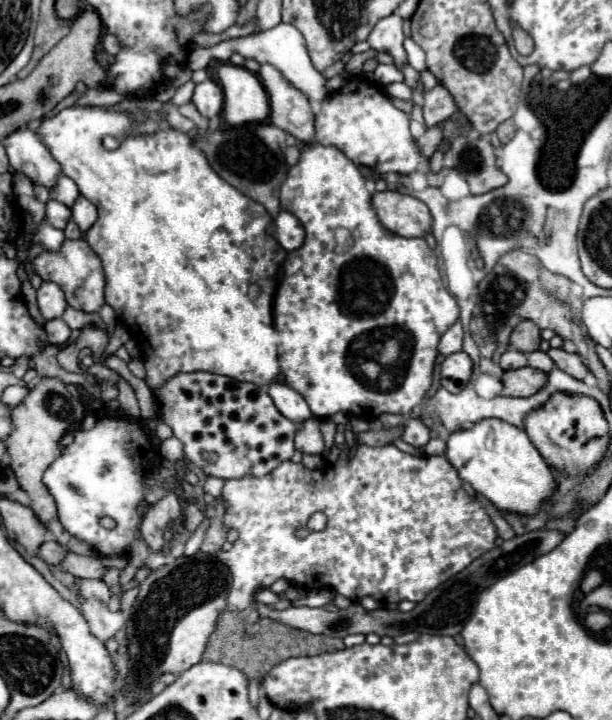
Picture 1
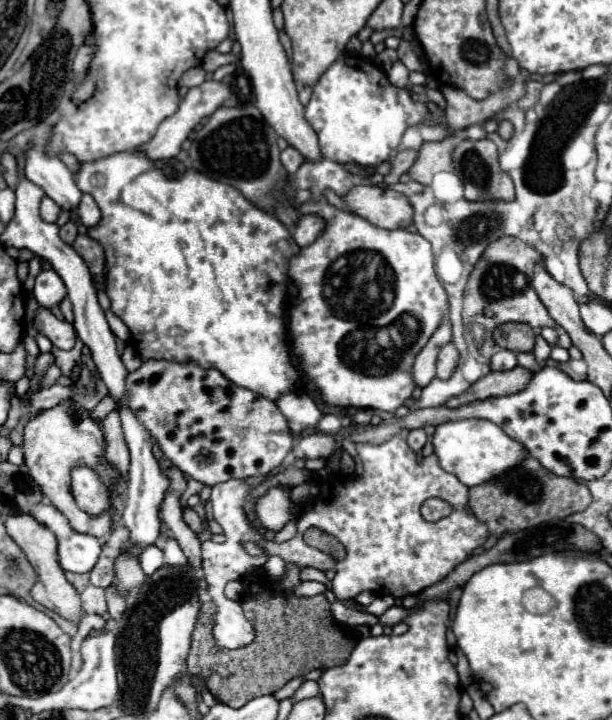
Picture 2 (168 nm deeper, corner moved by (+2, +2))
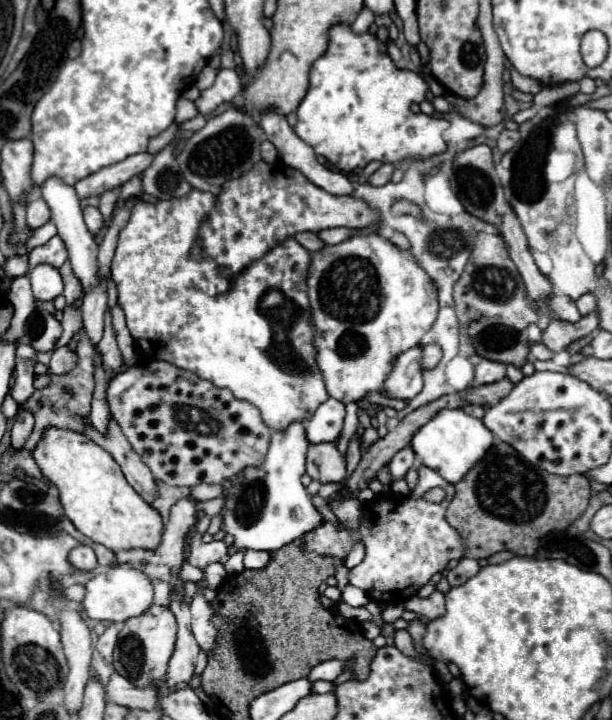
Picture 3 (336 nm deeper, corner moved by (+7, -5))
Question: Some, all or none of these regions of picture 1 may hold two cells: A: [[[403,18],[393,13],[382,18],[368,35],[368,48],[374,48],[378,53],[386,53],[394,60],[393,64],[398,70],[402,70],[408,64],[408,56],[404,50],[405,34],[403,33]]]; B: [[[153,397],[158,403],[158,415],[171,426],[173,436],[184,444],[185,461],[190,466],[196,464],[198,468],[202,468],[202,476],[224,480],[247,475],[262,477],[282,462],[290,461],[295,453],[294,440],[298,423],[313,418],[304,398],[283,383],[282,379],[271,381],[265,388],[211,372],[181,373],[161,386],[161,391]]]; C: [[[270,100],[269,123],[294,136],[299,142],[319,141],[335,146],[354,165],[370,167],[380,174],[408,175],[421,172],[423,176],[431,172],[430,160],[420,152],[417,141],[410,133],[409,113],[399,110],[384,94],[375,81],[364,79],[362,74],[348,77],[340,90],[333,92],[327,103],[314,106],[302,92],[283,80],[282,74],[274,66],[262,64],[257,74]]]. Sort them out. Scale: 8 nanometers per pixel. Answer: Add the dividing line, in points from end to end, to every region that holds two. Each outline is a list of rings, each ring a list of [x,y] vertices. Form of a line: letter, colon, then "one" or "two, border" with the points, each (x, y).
A: one
B: two, border (266, 388), (267, 395), (275, 407), (285, 417), (297, 423)
C: two, border (315, 106), (314, 123), (315, 140)

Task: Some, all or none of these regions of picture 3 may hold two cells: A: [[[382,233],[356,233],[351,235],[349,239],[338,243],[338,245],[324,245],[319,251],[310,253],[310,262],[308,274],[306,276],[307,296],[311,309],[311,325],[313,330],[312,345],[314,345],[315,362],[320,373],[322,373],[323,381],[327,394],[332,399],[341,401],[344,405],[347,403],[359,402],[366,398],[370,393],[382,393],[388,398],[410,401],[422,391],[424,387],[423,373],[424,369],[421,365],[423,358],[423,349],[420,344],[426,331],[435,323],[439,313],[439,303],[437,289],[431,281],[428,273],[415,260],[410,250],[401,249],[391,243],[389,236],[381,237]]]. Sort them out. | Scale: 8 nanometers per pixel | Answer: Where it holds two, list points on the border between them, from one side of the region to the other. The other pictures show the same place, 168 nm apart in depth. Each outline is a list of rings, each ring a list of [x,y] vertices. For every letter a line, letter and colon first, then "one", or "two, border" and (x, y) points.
A: two, border (419, 346), (412, 346), (394, 360), (390, 372), (383, 382), (384, 393)

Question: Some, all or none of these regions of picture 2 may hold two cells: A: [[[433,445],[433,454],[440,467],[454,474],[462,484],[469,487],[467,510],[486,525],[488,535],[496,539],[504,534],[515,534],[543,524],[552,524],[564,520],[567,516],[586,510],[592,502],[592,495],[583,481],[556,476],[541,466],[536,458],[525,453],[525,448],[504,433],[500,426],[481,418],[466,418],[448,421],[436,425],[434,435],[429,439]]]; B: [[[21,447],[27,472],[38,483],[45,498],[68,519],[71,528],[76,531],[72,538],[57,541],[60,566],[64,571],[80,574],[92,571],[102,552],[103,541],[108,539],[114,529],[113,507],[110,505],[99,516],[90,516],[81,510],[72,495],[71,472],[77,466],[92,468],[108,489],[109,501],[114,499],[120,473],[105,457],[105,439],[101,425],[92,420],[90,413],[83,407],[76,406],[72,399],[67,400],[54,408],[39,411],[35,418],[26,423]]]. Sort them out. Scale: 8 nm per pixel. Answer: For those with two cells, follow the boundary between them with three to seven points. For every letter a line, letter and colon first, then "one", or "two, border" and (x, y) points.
A: two, border (526, 454), (515, 465), (469, 487)
B: two, border (76, 532), (90, 533), (102, 541)

